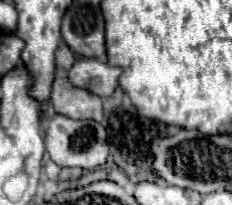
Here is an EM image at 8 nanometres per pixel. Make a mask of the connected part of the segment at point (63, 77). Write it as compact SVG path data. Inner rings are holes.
M68 47L56 51L56 77L52 83L52 105L56 113L72 119L94 119L102 121L102 99L86 89L80 89L70 83L68 71L74 63L74 55Z

